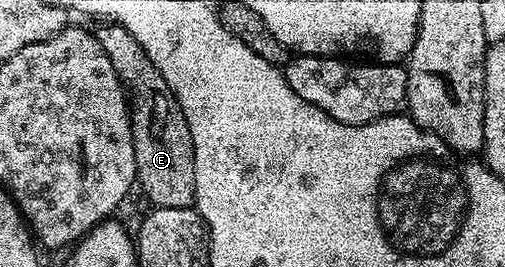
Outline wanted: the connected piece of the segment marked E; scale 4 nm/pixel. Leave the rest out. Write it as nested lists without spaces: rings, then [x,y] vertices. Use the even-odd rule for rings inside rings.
[[[108,22],[96,29],[97,41],[103,46],[111,66],[121,75],[131,101],[131,130],[135,142],[137,184],[145,191],[153,208],[191,208],[195,204],[195,158],[187,118],[171,90],[167,78],[147,58],[143,46],[123,30]]]

